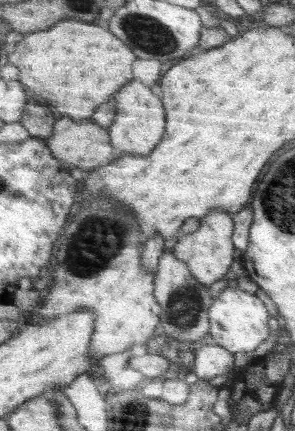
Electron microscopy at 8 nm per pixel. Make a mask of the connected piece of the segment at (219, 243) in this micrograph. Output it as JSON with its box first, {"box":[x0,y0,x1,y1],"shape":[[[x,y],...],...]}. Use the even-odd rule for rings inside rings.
{"box":[172,208,237,286],"shape":[[[214,208],[201,218],[200,226],[195,232],[179,236],[178,243],[172,252],[188,266],[190,273],[200,281],[200,284],[209,286],[220,280],[228,272],[230,264],[234,262],[234,252],[237,249],[232,246],[233,238],[230,238],[233,236],[232,230],[235,230],[232,214],[226,209]]]}

